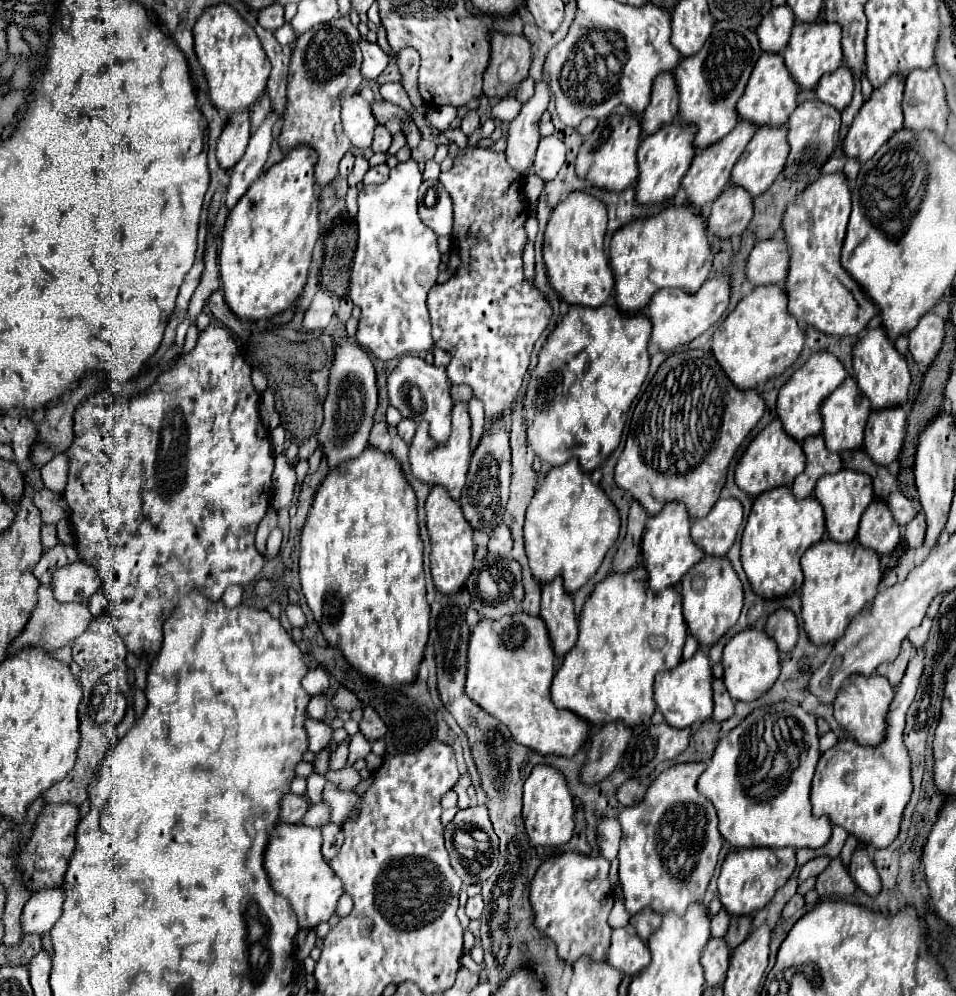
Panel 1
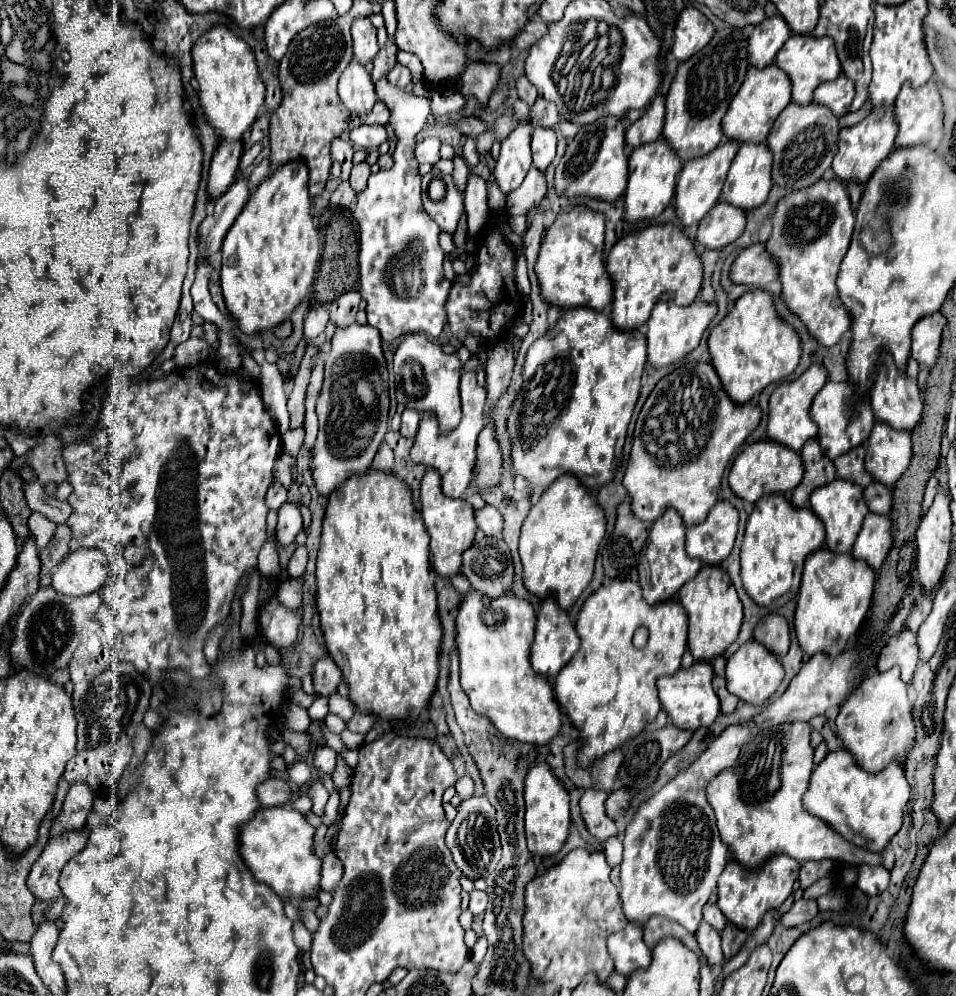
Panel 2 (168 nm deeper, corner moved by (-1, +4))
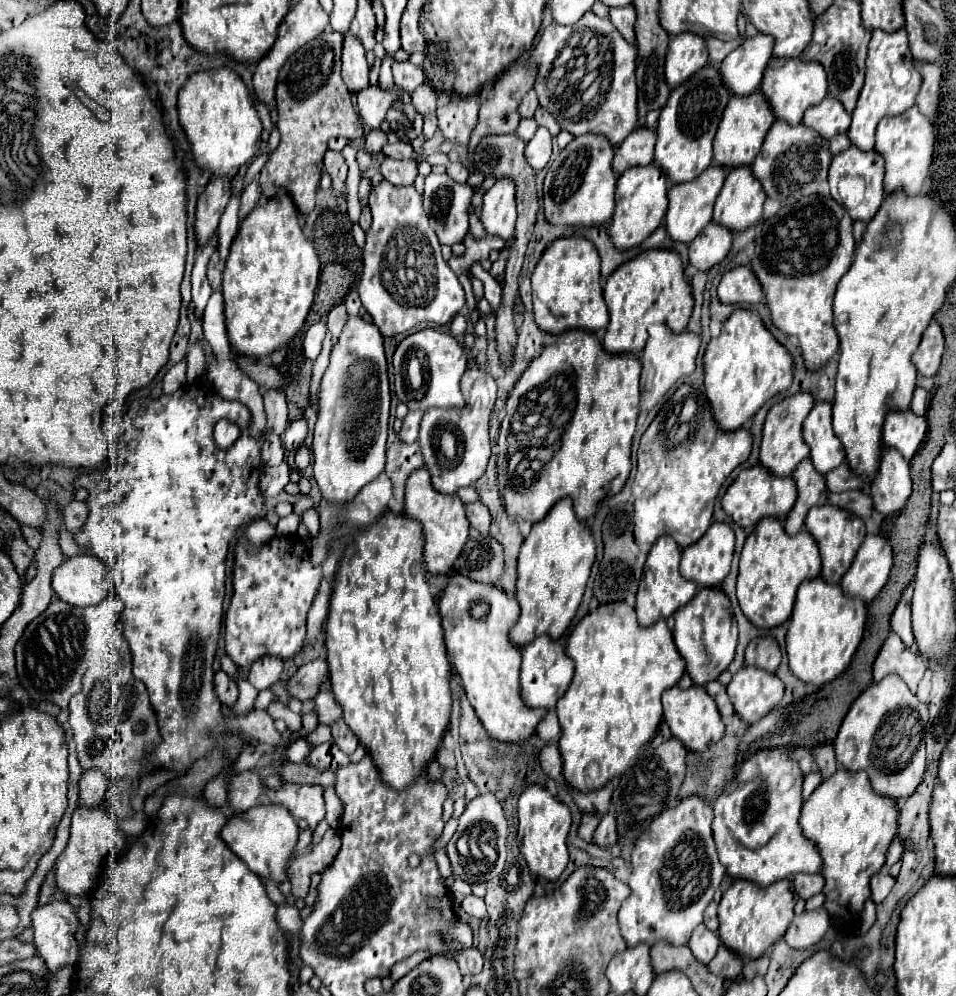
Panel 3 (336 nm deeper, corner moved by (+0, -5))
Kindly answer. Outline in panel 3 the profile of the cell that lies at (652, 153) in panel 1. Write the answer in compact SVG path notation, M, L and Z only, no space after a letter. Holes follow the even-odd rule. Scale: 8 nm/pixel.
M657 164L637 166L625 170L625 174L619 176L615 188L615 212L607 230L615 250L625 252L629 248L639 246L647 236L651 236L661 226L667 210L667 188L667 178L663 170L657 168Z

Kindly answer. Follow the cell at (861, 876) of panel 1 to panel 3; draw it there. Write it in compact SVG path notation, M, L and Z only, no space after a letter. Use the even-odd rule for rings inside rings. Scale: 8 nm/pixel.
M877 872L873 878L871 878L871 890L873 890L873 902L875 904L879 904L889 892L891 892L891 888L893 888L893 884L895 884L895 878L891 876L891 874L887 874L887 872Z

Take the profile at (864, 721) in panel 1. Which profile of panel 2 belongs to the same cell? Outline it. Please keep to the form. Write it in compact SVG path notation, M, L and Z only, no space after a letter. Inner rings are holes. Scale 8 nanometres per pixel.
M898 667L862 679L862 683L840 707L840 713L836 717L836 733L842 739L844 747L852 751L856 761L870 773L882 771L894 759L898 759L900 763L906 761L916 731L912 721L908 685L900 679Z

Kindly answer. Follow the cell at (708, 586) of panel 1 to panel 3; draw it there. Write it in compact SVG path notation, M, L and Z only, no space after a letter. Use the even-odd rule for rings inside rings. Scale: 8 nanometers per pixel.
M701 588L691 602L675 614L673 638L679 654L687 662L687 674L695 686L705 686L717 680L719 674L731 664L737 646L737 622L731 612L731 602L721 590Z

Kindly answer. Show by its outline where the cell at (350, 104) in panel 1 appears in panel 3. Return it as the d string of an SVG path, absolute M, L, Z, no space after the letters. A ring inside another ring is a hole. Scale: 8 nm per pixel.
M351 32L343 34L343 80L351 92L361 92L369 86L365 48L361 46L361 40Z

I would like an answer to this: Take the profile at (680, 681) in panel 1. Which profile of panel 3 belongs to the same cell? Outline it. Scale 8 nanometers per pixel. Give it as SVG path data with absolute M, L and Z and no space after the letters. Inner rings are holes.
M677 686L663 692L663 710L665 710L665 722L669 724L673 736L687 746L687 750L693 752L705 752L711 744L719 742L725 732L725 724L721 720L721 714L717 710L717 704L713 698L705 692L703 686L691 686L689 690L681 690Z

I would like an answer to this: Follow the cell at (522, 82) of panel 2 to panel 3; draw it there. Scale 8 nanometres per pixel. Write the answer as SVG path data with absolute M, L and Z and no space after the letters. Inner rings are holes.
M531 90L531 92L521 100L521 104L519 104L519 114L521 114L521 118L533 118L537 106L539 106L537 94Z

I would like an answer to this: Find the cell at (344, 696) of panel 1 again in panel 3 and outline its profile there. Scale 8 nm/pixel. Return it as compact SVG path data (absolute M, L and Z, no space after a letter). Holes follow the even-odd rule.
M317 658L309 664L297 668L297 672L287 680L287 692L291 698L301 702L311 700L317 692L328 672L327 663L323 658Z

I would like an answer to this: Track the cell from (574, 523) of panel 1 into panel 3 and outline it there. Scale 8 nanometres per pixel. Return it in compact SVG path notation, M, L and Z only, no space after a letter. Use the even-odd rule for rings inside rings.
M569 498L557 502L541 522L531 526L531 532L519 552L515 596L521 606L521 614L509 632L515 646L525 648L541 634L551 636L551 640L561 638L581 604L593 562L595 540L589 528L575 518L573 502L569 502Z

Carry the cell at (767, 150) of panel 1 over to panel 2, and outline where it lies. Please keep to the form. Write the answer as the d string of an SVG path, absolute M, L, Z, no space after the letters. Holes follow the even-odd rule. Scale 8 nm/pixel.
M742 145L734 157L722 189L722 201L742 209L762 205L772 187L772 153L762 145Z

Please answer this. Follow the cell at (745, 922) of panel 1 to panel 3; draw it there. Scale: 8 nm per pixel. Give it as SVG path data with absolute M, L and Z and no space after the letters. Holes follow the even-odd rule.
M723 944L719 946L717 950L717 956L707 964L707 970L711 974L717 974L717 976L723 976L727 980L733 980L739 976L743 968L743 962L741 958L735 954L735 952L729 952L729 948L725 948Z

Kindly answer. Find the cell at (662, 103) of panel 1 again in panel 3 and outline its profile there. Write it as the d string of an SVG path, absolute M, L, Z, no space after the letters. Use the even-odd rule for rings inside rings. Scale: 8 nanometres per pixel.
M637 128L617 146L613 158L613 172L621 176L627 168L651 164L653 148L655 148L655 132L651 132L649 128Z

